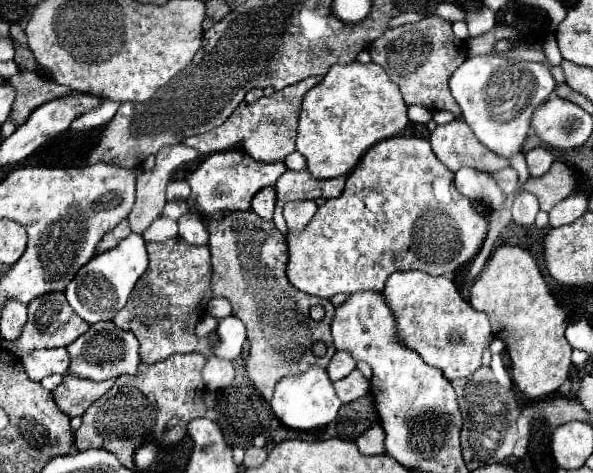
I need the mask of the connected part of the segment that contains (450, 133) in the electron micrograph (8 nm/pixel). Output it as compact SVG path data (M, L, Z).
M463 119L449 125L437 125L437 129L429 135L429 143L435 157L453 173L461 167L495 173L509 165L509 161L503 161L503 157L491 153L491 149L477 141Z

